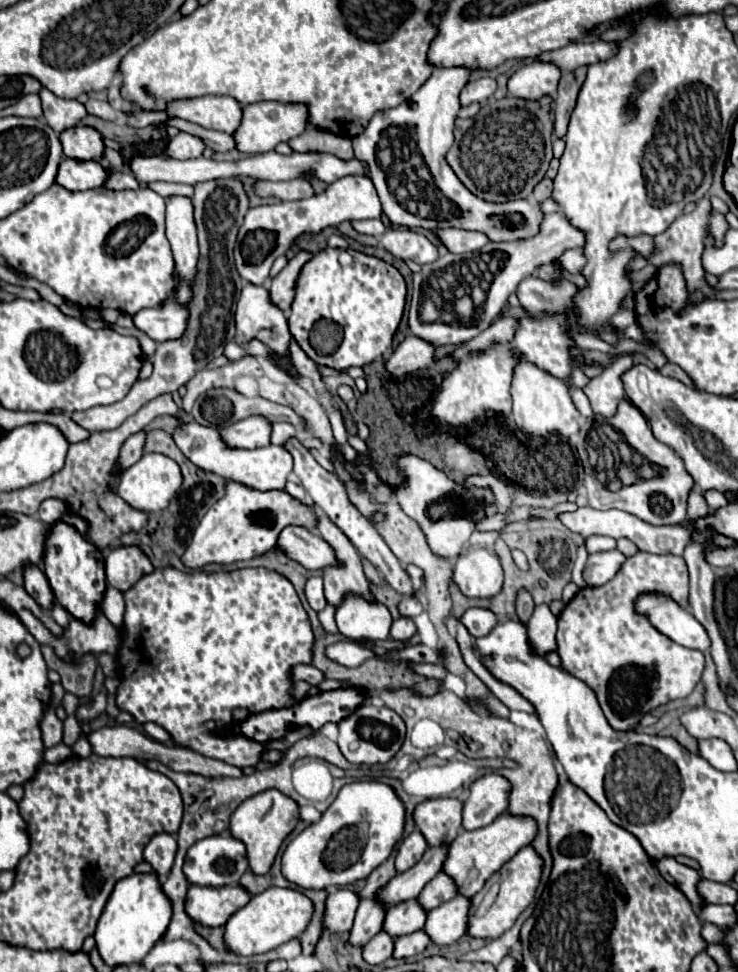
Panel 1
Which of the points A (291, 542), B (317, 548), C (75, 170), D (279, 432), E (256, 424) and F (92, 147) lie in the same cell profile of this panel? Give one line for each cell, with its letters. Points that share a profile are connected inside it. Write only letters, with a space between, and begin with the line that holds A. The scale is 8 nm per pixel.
A B
C
D
E
F

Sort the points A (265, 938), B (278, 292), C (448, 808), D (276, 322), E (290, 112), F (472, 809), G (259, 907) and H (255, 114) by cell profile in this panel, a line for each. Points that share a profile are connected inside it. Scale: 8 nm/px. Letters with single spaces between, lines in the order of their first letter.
A G
B
C
D
E H
F

